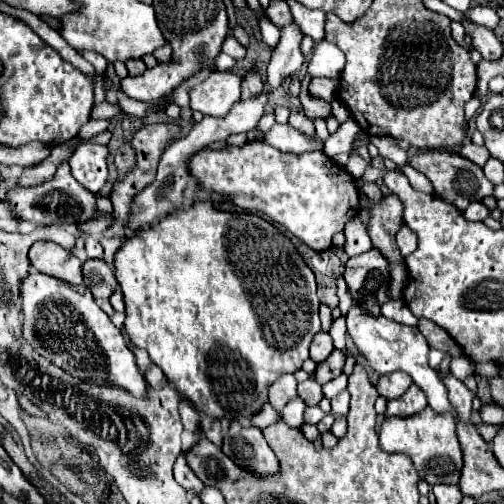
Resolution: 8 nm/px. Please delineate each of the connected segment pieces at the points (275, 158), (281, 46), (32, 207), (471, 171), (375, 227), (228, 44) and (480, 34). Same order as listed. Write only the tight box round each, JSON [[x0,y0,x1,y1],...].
[[190,141,360,251],[268,21,304,87],[8,163,96,225],[410,151,494,209],[368,191,406,267],[222,35,246,61],[462,19,502,59]]

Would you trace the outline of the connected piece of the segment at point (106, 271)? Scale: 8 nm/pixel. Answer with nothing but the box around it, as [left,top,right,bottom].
[82,259,118,299]

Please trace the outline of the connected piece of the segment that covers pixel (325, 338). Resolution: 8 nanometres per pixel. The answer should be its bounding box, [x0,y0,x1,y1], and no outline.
[310,331,334,363]

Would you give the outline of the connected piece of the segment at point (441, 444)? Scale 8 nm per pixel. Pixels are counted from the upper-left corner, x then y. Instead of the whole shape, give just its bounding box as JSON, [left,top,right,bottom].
[380,407,462,485]

